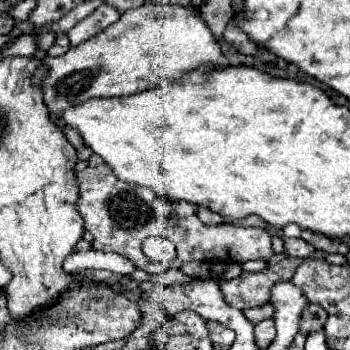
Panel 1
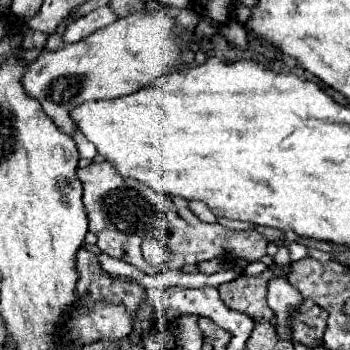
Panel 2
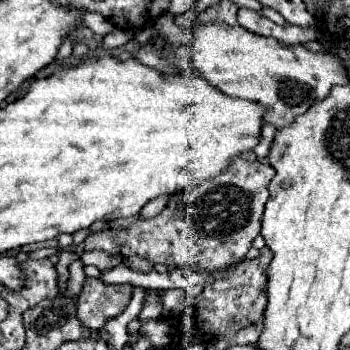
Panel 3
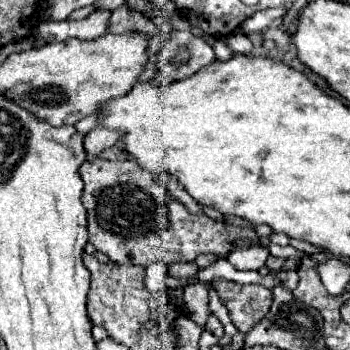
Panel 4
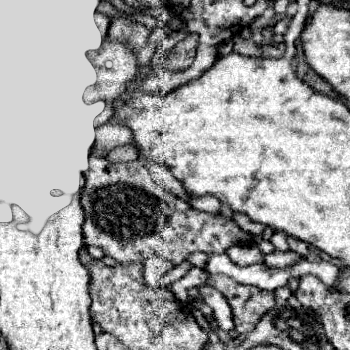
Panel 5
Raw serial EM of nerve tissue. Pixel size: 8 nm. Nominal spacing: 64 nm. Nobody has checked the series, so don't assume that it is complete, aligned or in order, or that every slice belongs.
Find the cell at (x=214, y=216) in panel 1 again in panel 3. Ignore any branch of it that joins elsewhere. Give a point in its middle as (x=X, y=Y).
(x=148, y=211)

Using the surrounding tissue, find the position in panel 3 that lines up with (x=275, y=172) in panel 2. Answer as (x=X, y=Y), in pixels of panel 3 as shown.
(x=74, y=172)

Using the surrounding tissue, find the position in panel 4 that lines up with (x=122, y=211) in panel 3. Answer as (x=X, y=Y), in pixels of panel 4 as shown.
(x=227, y=211)

